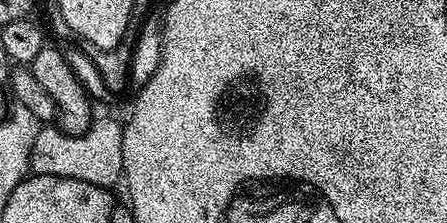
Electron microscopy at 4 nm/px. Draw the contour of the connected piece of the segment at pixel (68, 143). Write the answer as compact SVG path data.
M101 118L94 120L92 126L81 135L66 135L53 125L42 126L29 150L30 172L39 176L85 181L96 187L111 187L122 176L122 129L123 125L119 121Z

